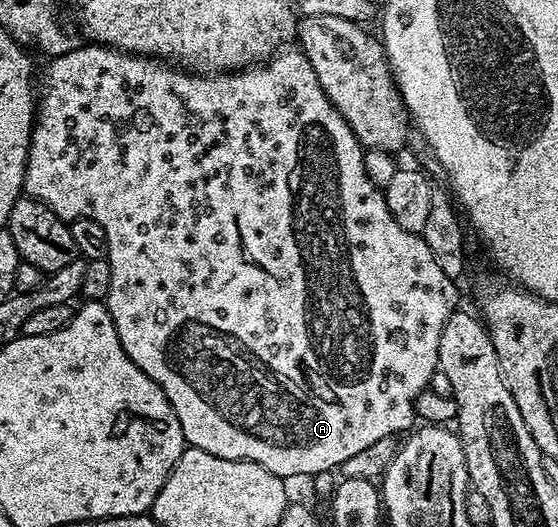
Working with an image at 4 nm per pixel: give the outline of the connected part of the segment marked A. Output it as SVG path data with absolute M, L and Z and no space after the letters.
M96 42L82 43L67 54L52 57L46 63L49 65L45 68L45 77L42 80L40 77L39 80L39 99L35 104L35 119L29 143L29 157L25 167L23 192L26 197L40 200L42 204L46 204L60 220L72 222L91 218L95 222L99 222L99 226L103 226L103 230L107 233L108 261L111 270L111 286L107 303L111 318L115 322L115 330L119 334L119 342L125 353L131 358L131 362L135 362L135 366L139 366L139 370L143 370L143 374L147 374L147 378L156 382L163 390L167 402L171 402L171 406L175 410L175 418L179 418L179 426L183 430L183 438L188 447L207 450L207 454L215 454L215 458L250 460L271 470L271 474L282 478L290 478L289 476L316 478L340 469L341 464L347 462L347 458L359 454L359 450L367 450L367 446L379 442L379 438L396 437L397 432L405 434L414 427L417 396L429 388L429 380L433 372L439 368L437 359L439 358L439 338L443 334L443 326L447 326L447 318L451 318L451 314L458 311L459 308L459 304L457 304L458 285L443 274L439 262L435 262L435 254L431 254L431 250L427 250L427 242L424 238L416 232L403 230L403 226L399 226L399 222L395 222L395 218L391 218L391 210L387 208L384 191L377 188L375 182L371 182L371 178L367 178L367 170L363 170L365 154L361 143L355 138L351 126L347 126L347 122L339 114L339 110L335 110L335 106L327 98L327 94L323 90L323 86L319 84L319 78L311 66L311 62L305 57L305 53L300 50L289 51L282 50L272 58L248 68L216 74L190 74L188 71L178 70L156 58L135 56L132 52L120 52L118 48L107 48Z

